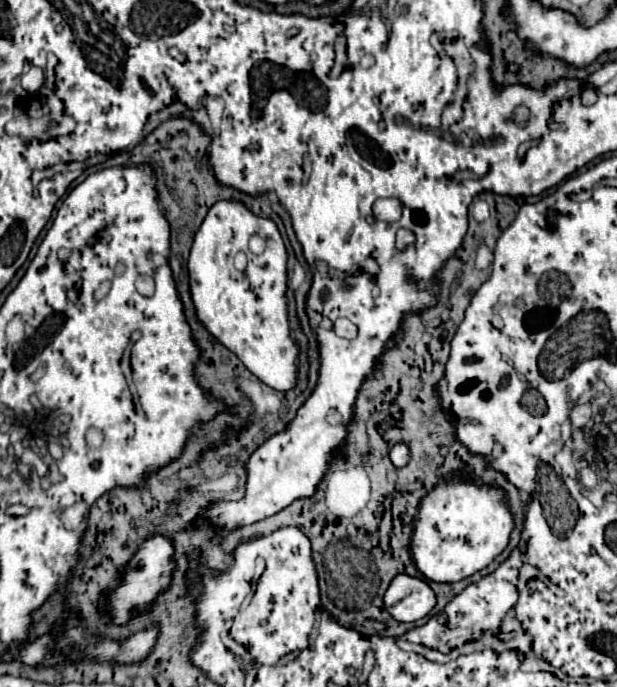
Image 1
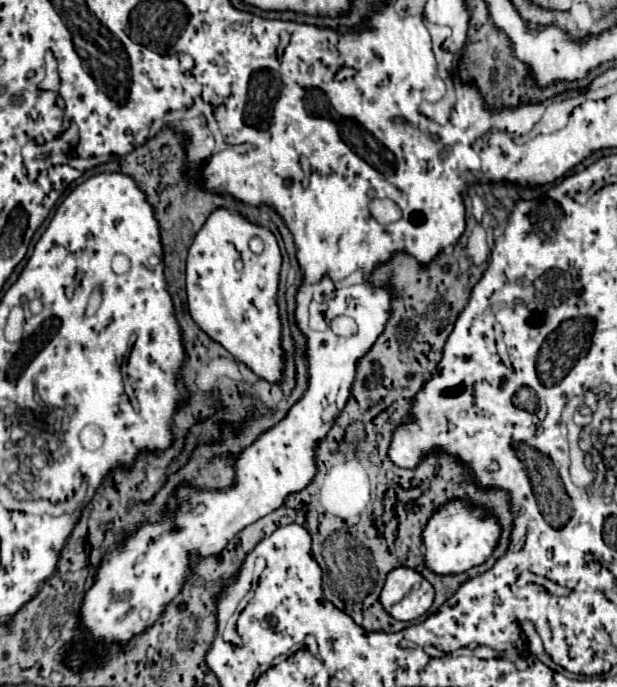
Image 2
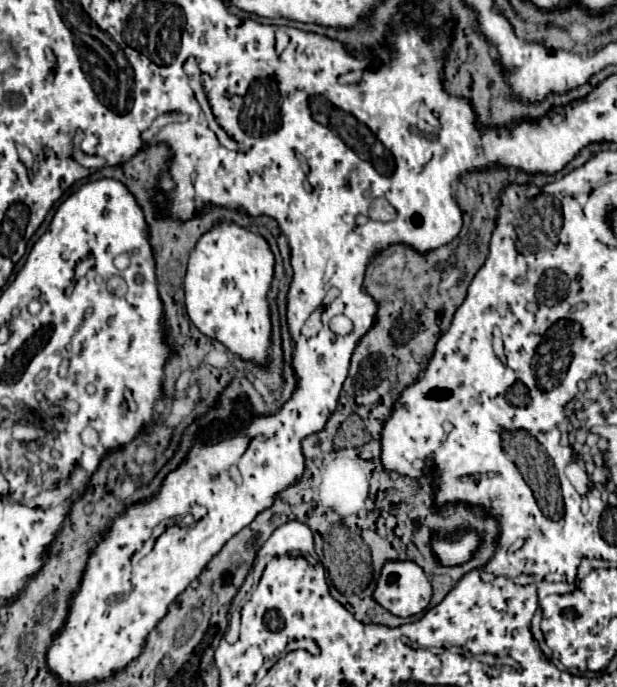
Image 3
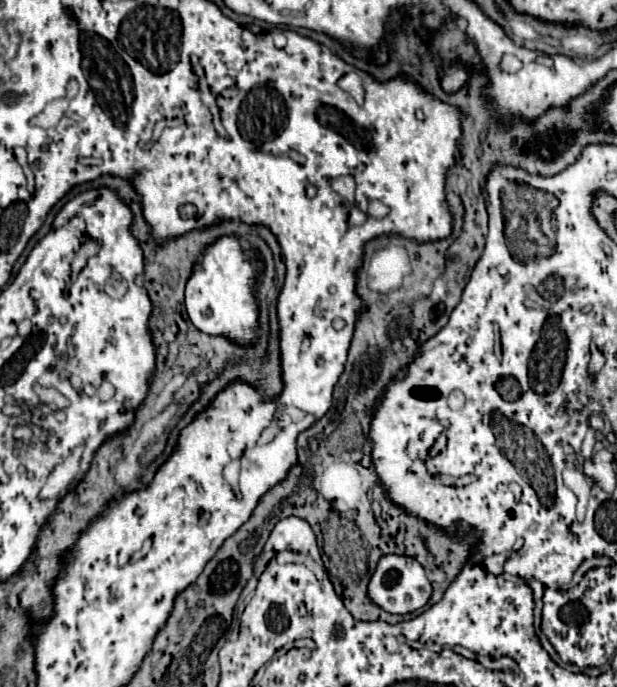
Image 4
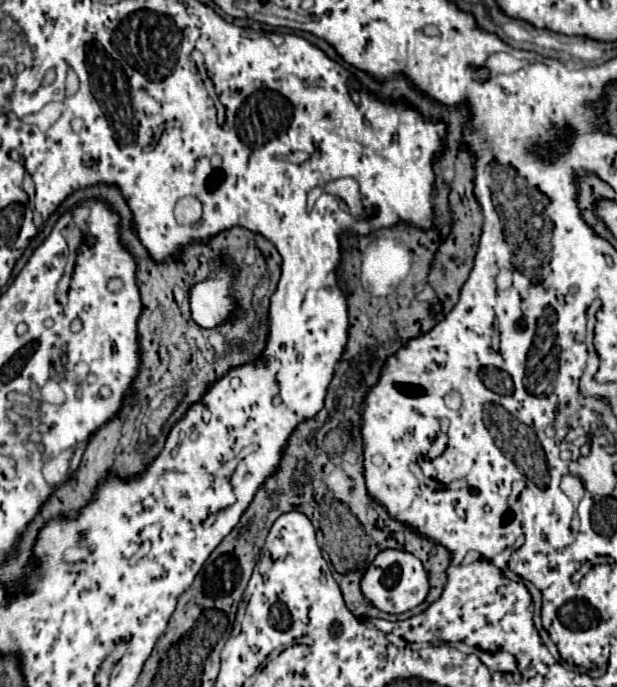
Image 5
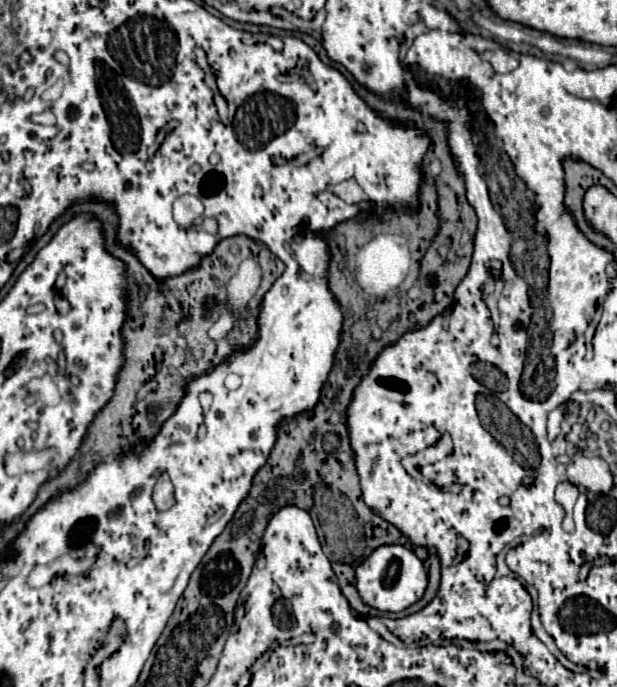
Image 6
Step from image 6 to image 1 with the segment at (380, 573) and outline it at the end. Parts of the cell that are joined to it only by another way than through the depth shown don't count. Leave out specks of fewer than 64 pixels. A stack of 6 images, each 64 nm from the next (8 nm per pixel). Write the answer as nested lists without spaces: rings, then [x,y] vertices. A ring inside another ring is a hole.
[[[396,574],[384,594],[384,606],[398,622],[416,622],[424,618],[436,604],[434,590],[426,580]]]

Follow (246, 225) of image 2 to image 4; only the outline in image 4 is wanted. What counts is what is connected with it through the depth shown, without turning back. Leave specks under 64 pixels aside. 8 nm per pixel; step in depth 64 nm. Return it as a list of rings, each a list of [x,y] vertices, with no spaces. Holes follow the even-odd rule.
[[[224,236],[214,246],[206,248],[200,264],[194,266],[194,274],[186,284],[186,310],[192,324],[206,334],[222,334],[238,344],[250,344],[256,340],[258,304],[254,300],[254,286],[262,262],[250,262],[244,252],[244,244],[238,236]]]

